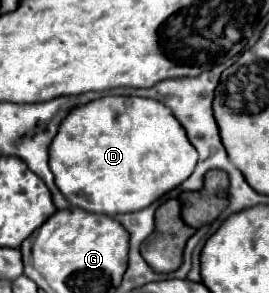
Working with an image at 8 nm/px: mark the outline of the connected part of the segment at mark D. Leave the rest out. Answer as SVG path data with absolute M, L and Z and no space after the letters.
M104 96L84 106L74 108L60 124L56 138L50 144L50 168L56 186L78 206L96 214L124 214L148 208L152 202L174 190L196 168L198 152L190 144L182 124L172 116L172 110L158 100L138 96Z

